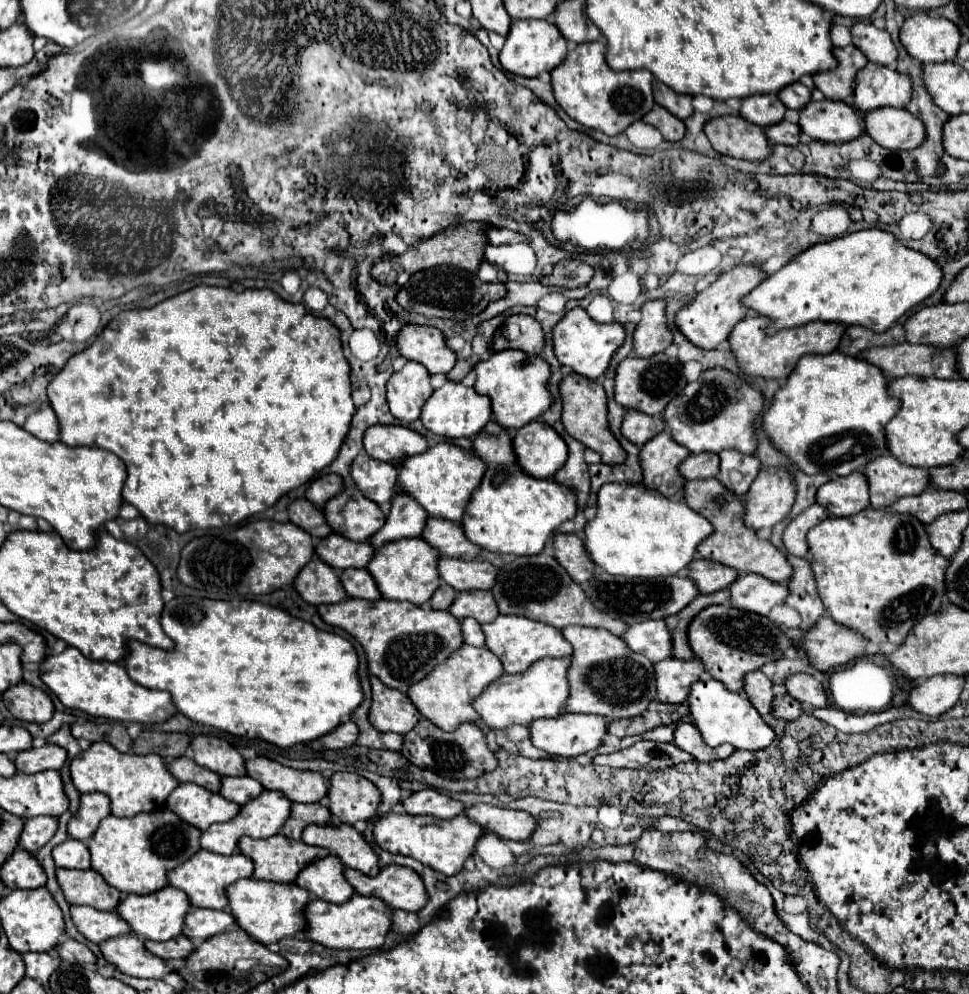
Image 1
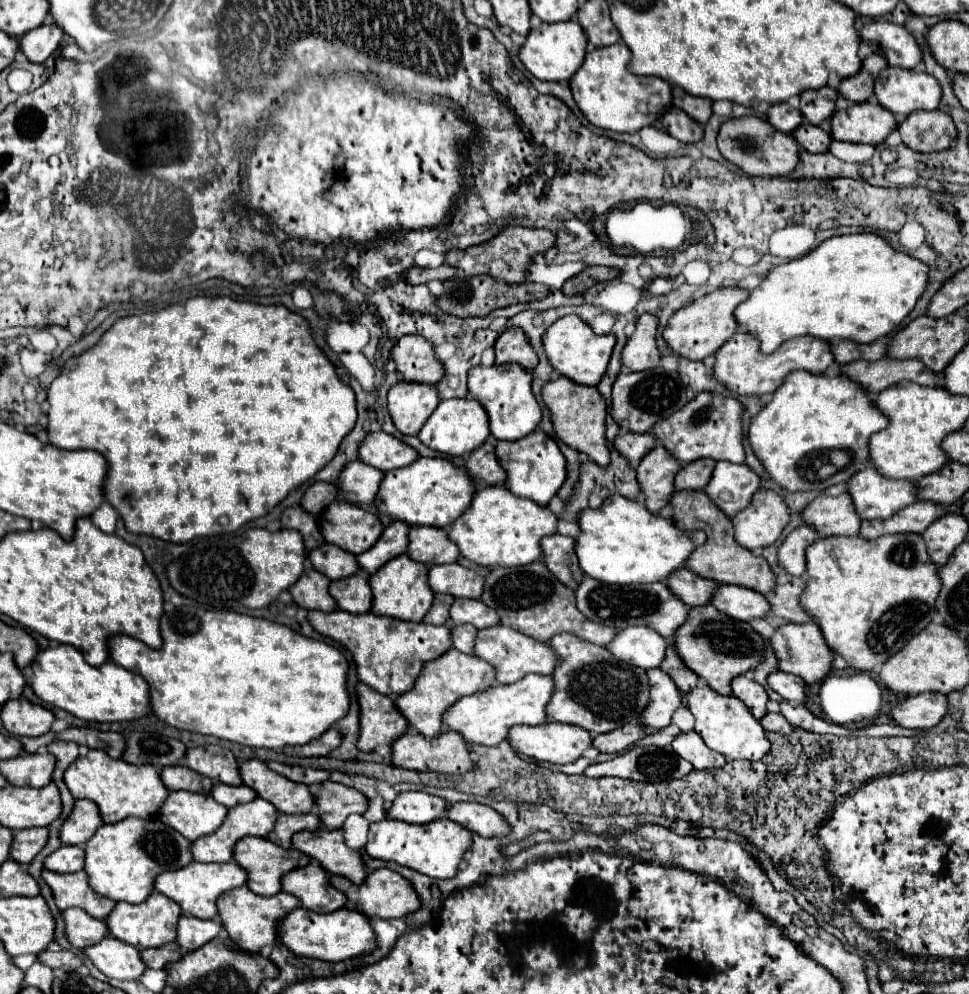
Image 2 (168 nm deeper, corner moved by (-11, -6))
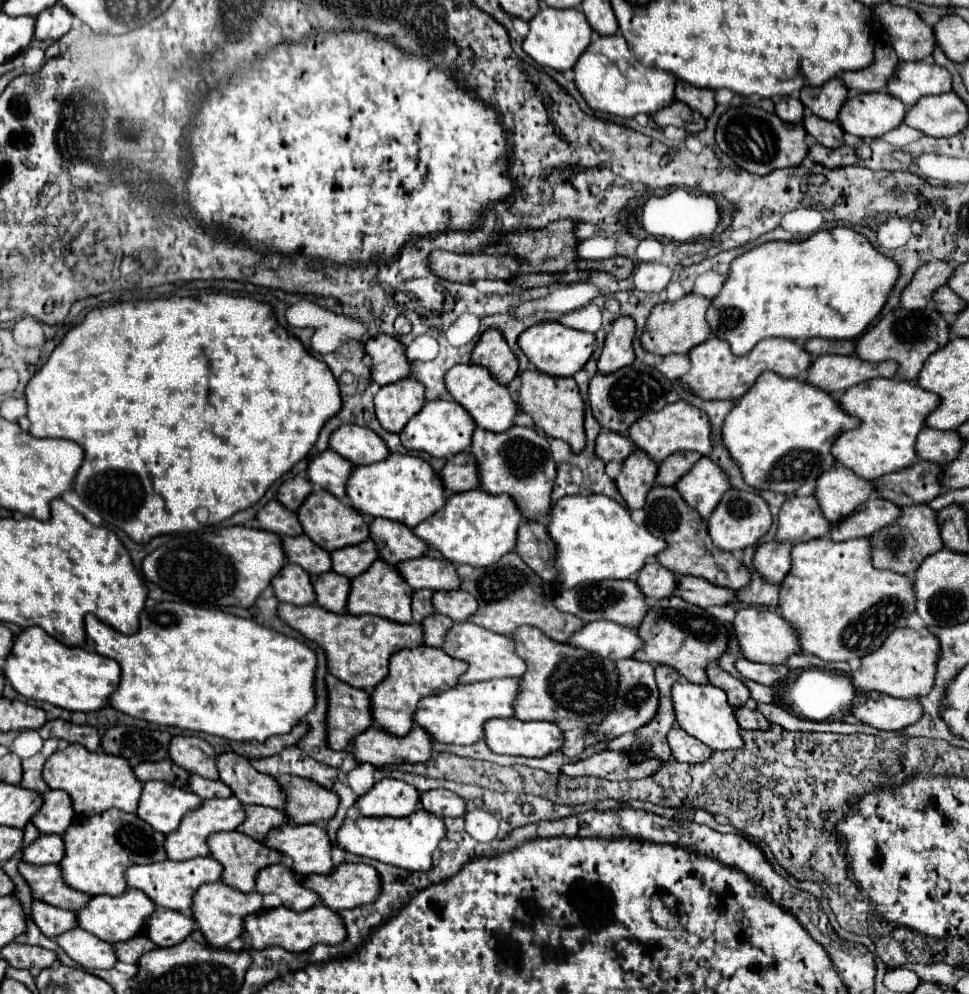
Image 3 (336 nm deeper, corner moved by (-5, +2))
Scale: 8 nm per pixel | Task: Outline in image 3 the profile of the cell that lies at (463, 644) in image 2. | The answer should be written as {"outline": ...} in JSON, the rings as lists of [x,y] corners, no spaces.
{"outline":[[[434,613],[434,615],[426,617],[422,621],[424,643],[432,645],[432,647],[442,647],[442,635],[446,635],[446,631],[450,631],[452,625],[454,625],[454,621],[446,615],[440,615],[440,613]]]}

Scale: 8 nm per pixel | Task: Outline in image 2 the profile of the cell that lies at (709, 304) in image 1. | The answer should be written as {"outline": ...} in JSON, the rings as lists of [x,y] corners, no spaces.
{"outline":[[[716,289],[690,305],[676,311],[668,325],[664,327],[664,341],[666,345],[680,357],[690,361],[702,361],[708,355],[714,355],[734,333],[736,333],[736,319],[732,319],[732,311],[748,297],[748,289]]]}

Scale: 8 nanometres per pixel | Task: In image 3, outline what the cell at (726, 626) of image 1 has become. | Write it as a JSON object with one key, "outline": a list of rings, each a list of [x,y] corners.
{"outline":[[[678,595],[650,603],[652,605],[648,615],[644,617],[642,625],[636,629],[636,633],[642,635],[644,639],[644,647],[634,657],[650,663],[670,665],[692,683],[700,685],[710,683],[706,667],[718,661],[728,647],[728,629],[724,627],[724,623],[712,617],[710,613],[706,613],[702,607],[694,607],[692,603],[678,599]]]}

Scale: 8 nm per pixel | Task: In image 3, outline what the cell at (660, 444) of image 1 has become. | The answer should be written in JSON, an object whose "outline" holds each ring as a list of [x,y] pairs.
{"outline":[[[638,449],[624,461],[624,467],[616,477],[616,485],[628,509],[644,507],[648,491],[656,485],[656,475],[658,475],[658,465],[650,459],[650,455]]]}

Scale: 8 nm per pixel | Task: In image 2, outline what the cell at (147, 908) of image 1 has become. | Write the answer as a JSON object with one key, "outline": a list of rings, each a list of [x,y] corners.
{"outline":[[[150,893],[148,899],[140,905],[130,905],[130,903],[116,903],[112,913],[106,917],[106,925],[112,937],[118,941],[124,941],[128,945],[134,945],[136,949],[146,949],[146,947],[160,947],[164,943],[174,941],[174,931],[176,931],[176,919],[180,919],[180,907],[172,903],[172,899],[164,899],[160,893]]]}

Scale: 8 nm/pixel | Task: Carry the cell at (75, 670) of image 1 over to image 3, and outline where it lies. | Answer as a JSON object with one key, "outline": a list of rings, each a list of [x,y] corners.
{"outline":[[[28,627],[16,637],[14,649],[4,665],[4,675],[12,687],[28,699],[48,701],[68,711],[100,711],[110,707],[108,699],[114,687],[118,687],[122,669],[112,659],[102,659],[102,655],[94,655],[94,651],[66,647],[40,627]]]}

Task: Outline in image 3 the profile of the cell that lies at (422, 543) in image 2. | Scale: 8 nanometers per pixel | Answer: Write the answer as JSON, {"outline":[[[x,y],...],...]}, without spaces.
{"outline":[[[374,519],[370,523],[372,539],[378,545],[380,559],[396,565],[400,561],[422,557],[430,547],[414,535],[412,527],[406,527],[404,523],[392,521],[392,519]]]}

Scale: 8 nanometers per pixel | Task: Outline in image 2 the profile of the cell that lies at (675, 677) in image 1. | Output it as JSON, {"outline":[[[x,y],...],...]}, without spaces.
{"outline":[[[648,669],[648,685],[650,685],[650,703],[640,713],[640,725],[646,729],[664,729],[670,725],[672,713],[682,707],[680,693],[668,675],[660,669]]]}

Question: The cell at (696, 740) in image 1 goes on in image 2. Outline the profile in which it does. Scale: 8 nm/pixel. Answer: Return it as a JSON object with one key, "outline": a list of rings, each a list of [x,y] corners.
{"outline":[[[694,731],[680,733],[672,741],[672,747],[682,759],[692,763],[694,769],[714,769],[714,767],[724,767],[726,765],[726,759],[720,753],[706,747],[704,741],[700,739],[700,735],[696,735]]]}

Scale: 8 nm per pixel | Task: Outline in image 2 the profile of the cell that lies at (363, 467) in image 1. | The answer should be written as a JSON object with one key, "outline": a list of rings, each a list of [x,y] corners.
{"outline":[[[356,459],[352,463],[346,463],[346,467],[340,471],[338,489],[348,503],[368,505],[374,501],[382,477],[384,473]]]}

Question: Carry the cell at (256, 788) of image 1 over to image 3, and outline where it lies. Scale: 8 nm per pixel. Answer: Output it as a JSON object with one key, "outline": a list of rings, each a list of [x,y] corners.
{"outline":[[[198,775],[190,777],[190,787],[192,793],[200,795],[202,799],[214,799],[214,797],[230,797],[232,791],[230,787],[226,787],[226,783],[222,781],[212,781],[212,779],[204,779]]]}

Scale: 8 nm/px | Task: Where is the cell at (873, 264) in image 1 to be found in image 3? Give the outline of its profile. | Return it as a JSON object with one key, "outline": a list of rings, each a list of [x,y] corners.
{"outline":[[[834,227],[818,231],[804,241],[772,241],[750,249],[734,259],[728,281],[714,297],[706,311],[706,319],[712,327],[712,335],[726,339],[734,355],[746,355],[754,345],[766,337],[786,339],[856,339],[884,309],[892,287],[900,277],[894,259],[882,255],[872,243],[850,227]]]}

